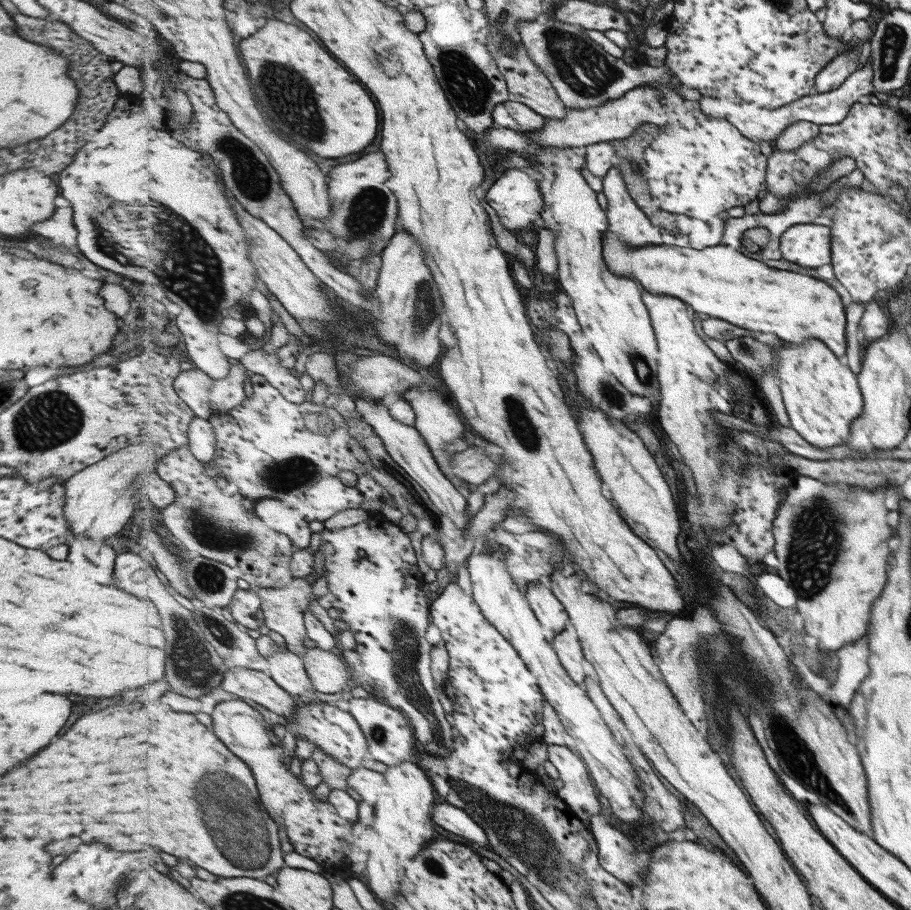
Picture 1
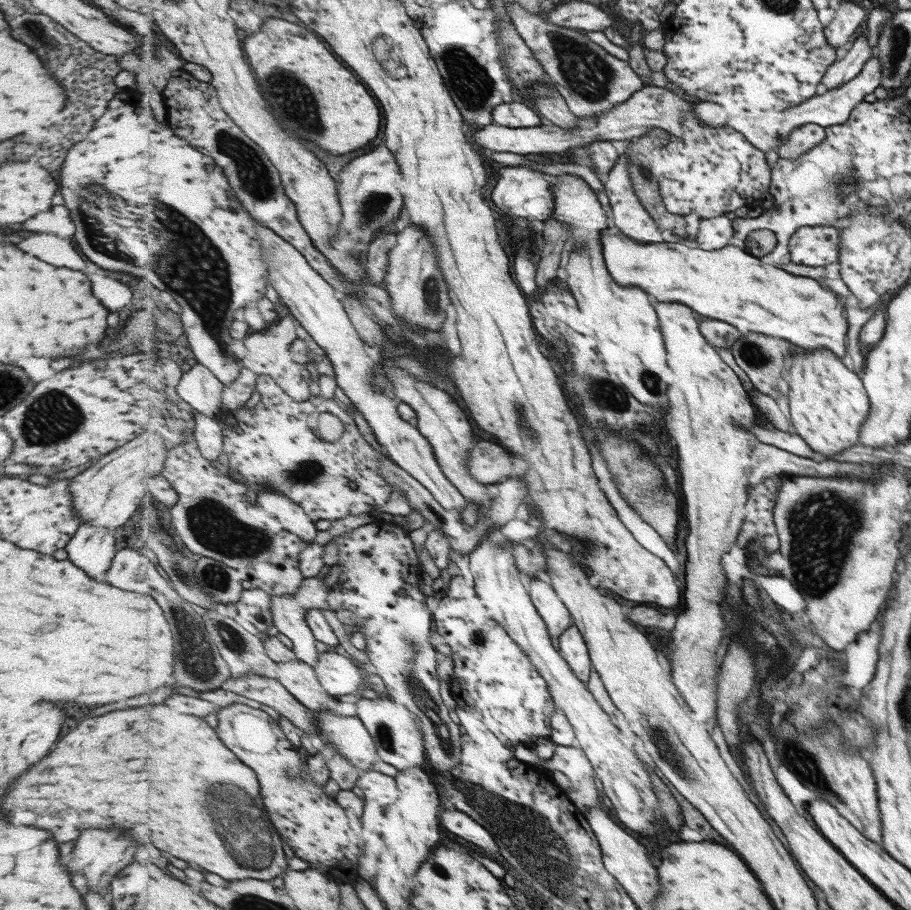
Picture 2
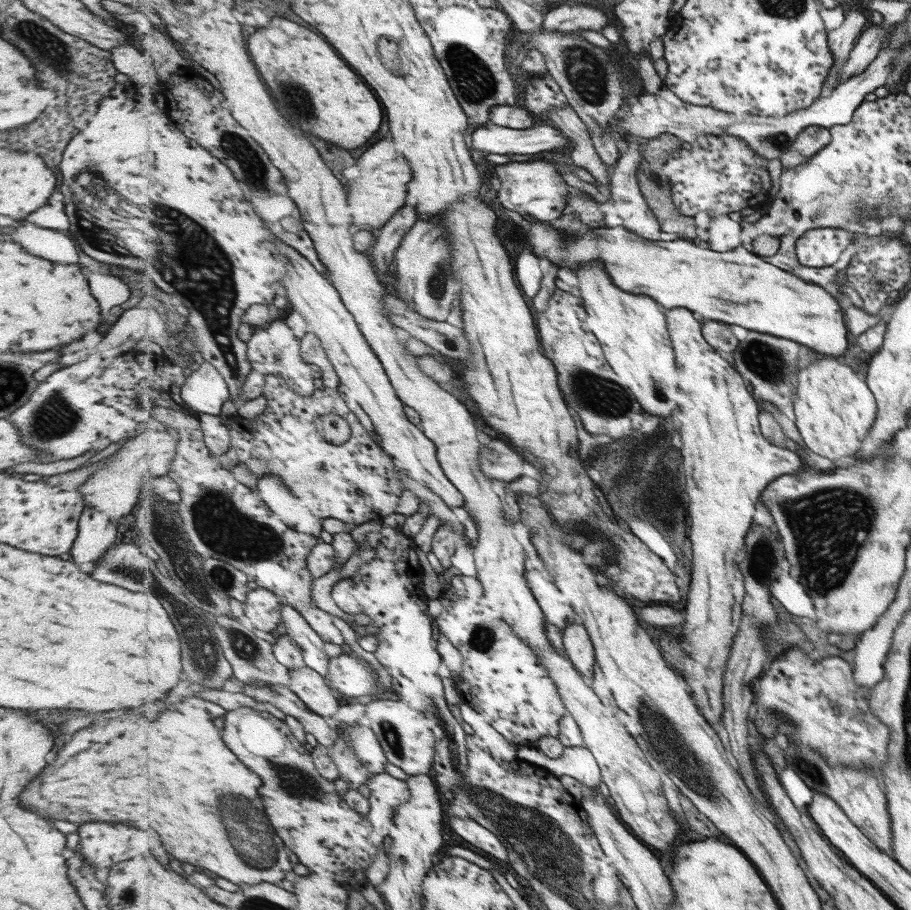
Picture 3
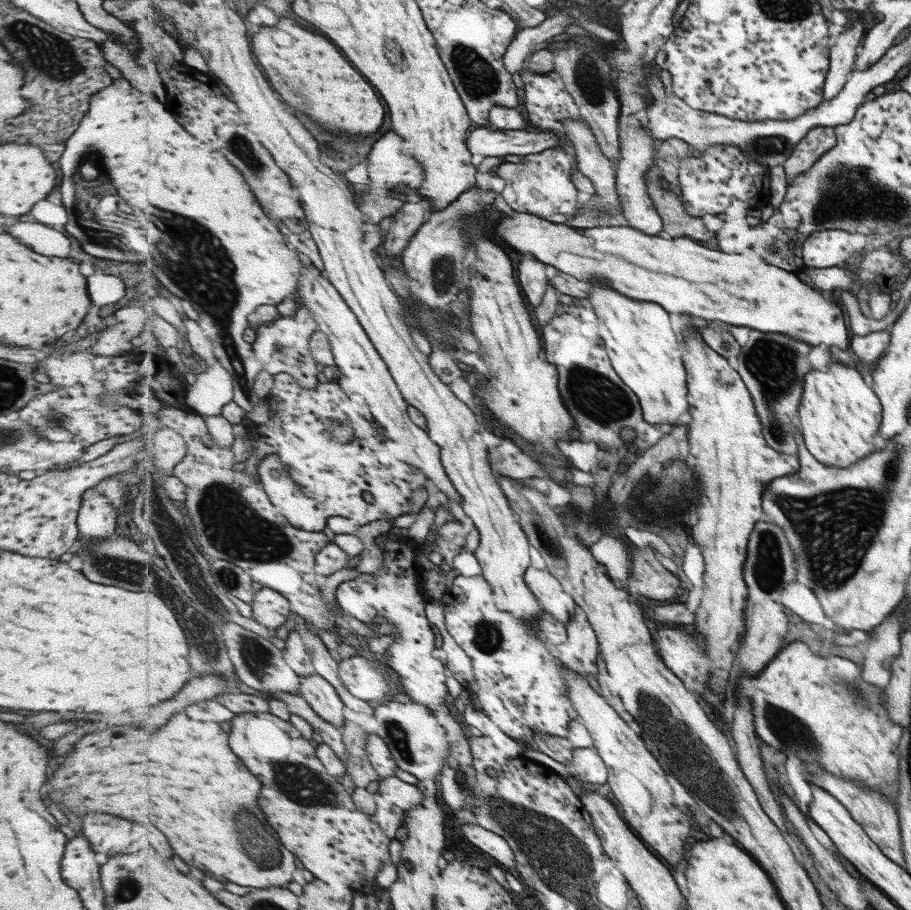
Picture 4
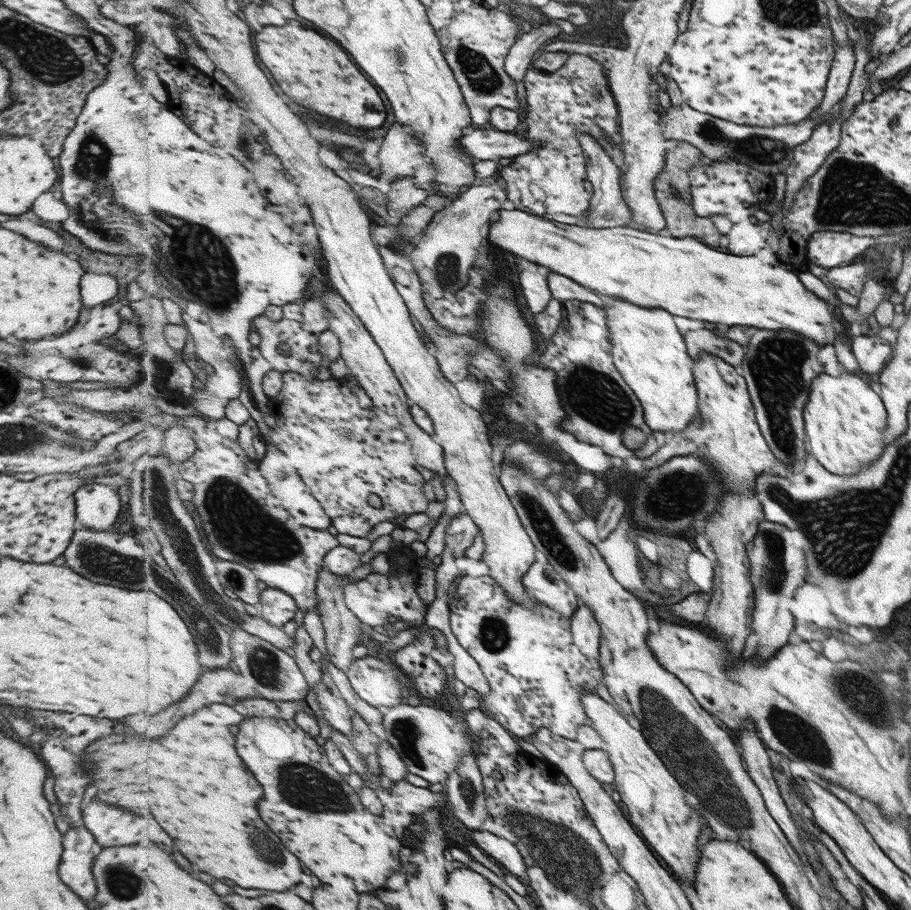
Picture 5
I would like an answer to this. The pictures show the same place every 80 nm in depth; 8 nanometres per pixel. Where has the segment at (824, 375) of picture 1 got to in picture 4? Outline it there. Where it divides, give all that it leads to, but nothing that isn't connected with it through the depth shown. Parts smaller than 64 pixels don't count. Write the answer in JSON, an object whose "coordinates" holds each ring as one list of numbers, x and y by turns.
{"coordinates":[[833,360,825,372,809,371,799,410,804,442,823,465,847,468,872,452,873,436,878,434,881,423,881,406,872,388,863,384,853,367,849,370]]}

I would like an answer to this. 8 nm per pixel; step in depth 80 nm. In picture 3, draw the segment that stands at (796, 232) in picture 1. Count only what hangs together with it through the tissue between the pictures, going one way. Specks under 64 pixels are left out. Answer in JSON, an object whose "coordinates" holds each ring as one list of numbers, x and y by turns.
{"coordinates":[[839,228,809,229,796,242,800,263,811,268,832,266,843,251,848,251,855,233]]}

